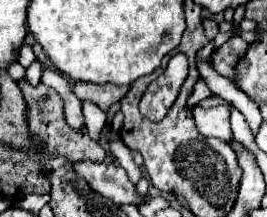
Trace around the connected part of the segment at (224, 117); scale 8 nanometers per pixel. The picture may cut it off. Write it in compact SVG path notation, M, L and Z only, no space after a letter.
M224 104L214 106L214 108L194 106L192 108L192 118L194 118L200 134L224 138L226 142L230 140L230 112Z

